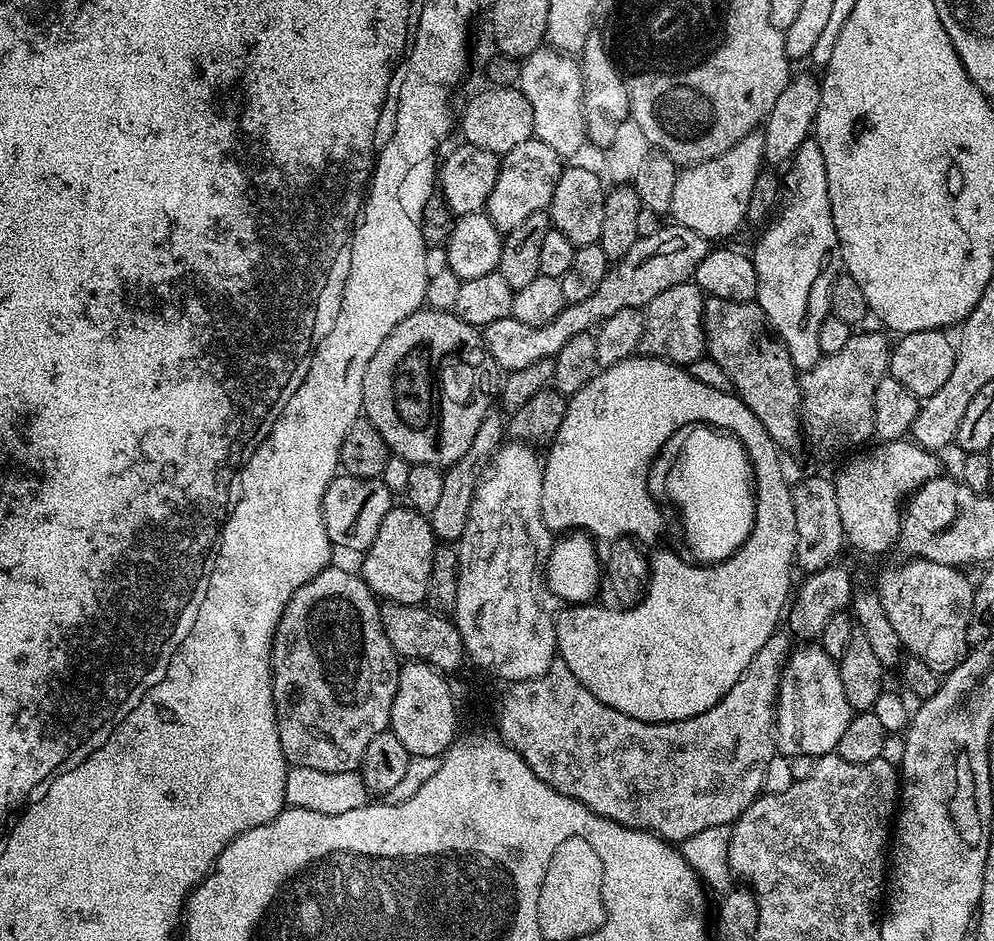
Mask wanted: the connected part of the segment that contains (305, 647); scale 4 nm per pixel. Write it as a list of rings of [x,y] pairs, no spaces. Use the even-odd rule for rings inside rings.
[[[336,567],[324,568],[314,578],[310,578],[310,582],[303,584],[292,595],[282,614],[280,625],[276,627],[276,636],[272,640],[272,701],[276,707],[276,725],[282,742],[282,750],[289,765],[310,767],[326,772],[355,772],[363,765],[366,746],[370,746],[374,734],[389,731],[392,722],[394,694],[398,690],[398,678],[402,664],[395,650],[390,646],[390,638],[386,638],[386,630],[382,630],[380,604],[377,597],[372,595],[372,591],[368,589],[367,584],[355,571],[352,571],[353,573],[347,572],[344,568]]]

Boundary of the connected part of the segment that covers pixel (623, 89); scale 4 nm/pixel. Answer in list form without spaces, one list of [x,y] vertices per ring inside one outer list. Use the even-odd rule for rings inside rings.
[[[589,31],[584,49],[578,53],[580,76],[584,80],[584,135],[587,143],[597,144],[600,150],[608,149],[614,142],[614,134],[618,126],[630,116],[628,107],[628,87],[624,84],[624,78],[620,74],[619,67],[608,52],[604,49],[604,40],[599,36],[599,31]]]

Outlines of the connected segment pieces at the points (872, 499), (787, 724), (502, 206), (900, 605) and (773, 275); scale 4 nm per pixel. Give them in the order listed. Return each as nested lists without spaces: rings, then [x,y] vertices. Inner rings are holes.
[[[911,439],[881,441],[877,445],[855,453],[855,457],[834,478],[845,539],[850,546],[866,554],[882,554],[893,546],[900,532],[903,500],[942,472],[939,455]]]
[[[813,642],[805,648],[791,653],[790,663],[783,669],[782,679],[774,709],[774,744],[784,756],[812,756],[819,758],[835,753],[838,742],[851,722],[854,713],[850,702],[846,702],[846,690],[842,690],[839,663],[819,643]]]
[[[535,138],[522,142],[522,146],[514,146],[514,150],[503,153],[498,182],[494,182],[494,190],[490,190],[490,198],[486,205],[488,216],[507,234],[519,226],[530,214],[545,211],[548,203],[554,198],[554,186],[558,186],[558,178],[562,171],[562,158],[546,142]]]
[[[915,559],[881,574],[878,591],[882,610],[886,618],[890,618],[890,626],[894,626],[900,647],[908,656],[925,660],[937,674],[947,674],[953,672],[970,651],[968,623],[974,588],[960,577],[959,567]]]
[[[809,136],[802,142],[788,167],[790,170],[784,176],[787,188],[782,202],[784,206],[752,250],[752,257],[758,274],[756,303],[767,314],[777,336],[786,344],[797,371],[805,372],[822,358],[820,326],[831,313],[831,288],[840,274],[842,261],[830,210],[825,159],[815,137]]]

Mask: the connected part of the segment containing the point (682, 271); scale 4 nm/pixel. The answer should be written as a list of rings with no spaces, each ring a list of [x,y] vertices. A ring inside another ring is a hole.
[[[675,222],[665,223],[654,234],[641,236],[630,250],[626,250],[621,260],[609,267],[606,278],[602,278],[598,290],[594,290],[586,302],[567,305],[554,322],[548,322],[546,326],[526,326],[526,322],[507,316],[487,324],[482,330],[484,341],[497,369],[510,373],[522,366],[530,366],[530,362],[551,360],[560,353],[562,346],[566,346],[566,342],[570,342],[570,338],[574,338],[574,334],[592,332],[602,321],[610,318],[610,314],[618,314],[618,310],[626,308],[643,309],[654,294],[662,294],[662,290],[670,290],[670,286],[689,283],[709,250],[710,244],[705,237]]]

